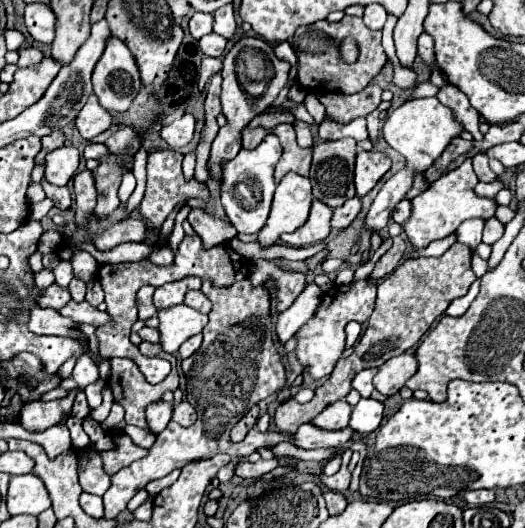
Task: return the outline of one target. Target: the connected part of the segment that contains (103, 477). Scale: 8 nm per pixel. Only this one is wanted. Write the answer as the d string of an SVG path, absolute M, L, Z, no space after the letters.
M74 449L74 453L84 455L88 459L86 465L78 463L78 479L80 479L82 489L86 493L92 493L92 495L104 495L104 491L110 485L110 477L104 473L100 453L98 451L88 451L88 449L86 451Z

